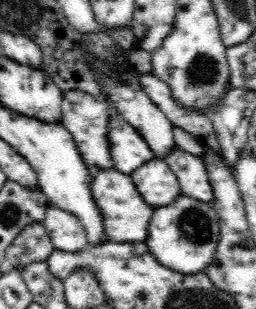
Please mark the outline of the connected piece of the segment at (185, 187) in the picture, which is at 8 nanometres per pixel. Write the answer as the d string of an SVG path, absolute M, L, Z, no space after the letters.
M176 147L170 155L165 157L165 162L176 174L184 196L204 203L213 201L212 185L201 156L190 155Z

